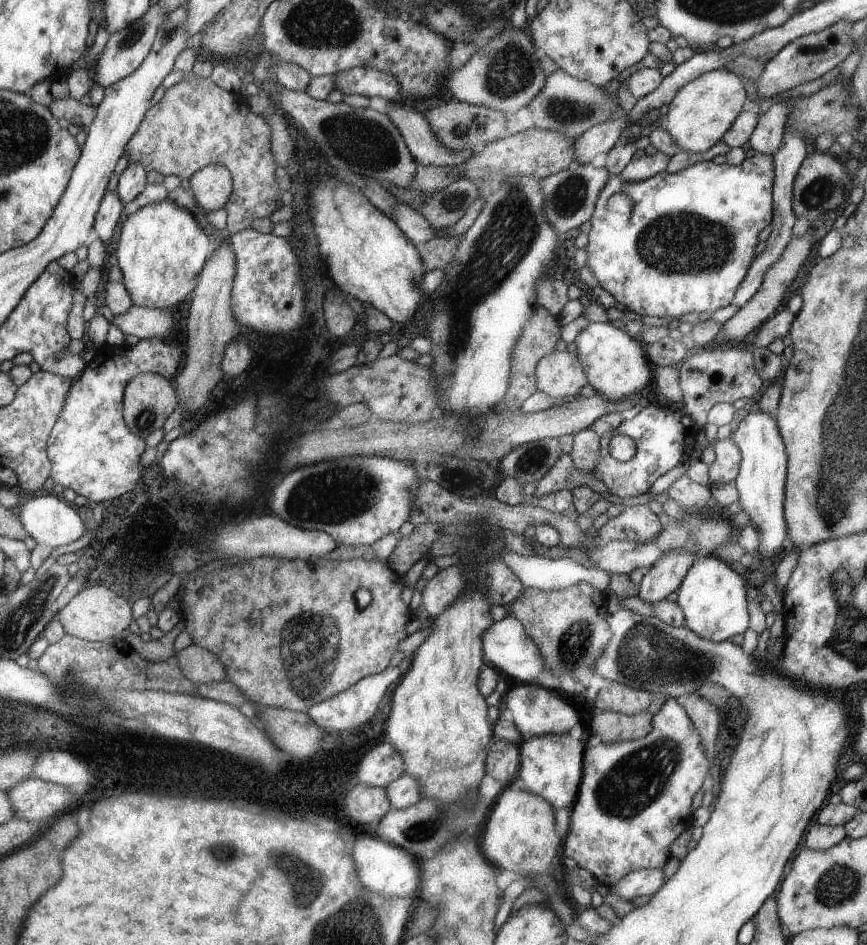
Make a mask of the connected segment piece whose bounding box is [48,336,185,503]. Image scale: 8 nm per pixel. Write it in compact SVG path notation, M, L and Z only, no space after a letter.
M155 336L152 338L139 340L133 347L121 347L117 352L114 352L114 348L110 351L110 354L102 353L98 357L92 366L87 367L86 372L78 377L78 380L74 382L70 389L70 396L66 400L66 404L63 404L61 413L59 414L56 424L53 426L53 432L50 433L48 440L48 455L53 461L53 477L55 484L60 484L64 488L72 488L78 496L82 494L84 498L88 498L90 503L106 502L126 499L126 492L132 492L132 488L136 486L136 482L140 480L142 476L142 465L140 464L141 454L147 449L146 442L142 438L135 435L128 427L124 417L124 394L126 385L133 380L134 377L140 373L153 373L154 375L160 375L165 379L174 378L176 372L178 372L178 366L182 362L182 354L185 354L185 344L179 337L174 339L165 339L164 337Z

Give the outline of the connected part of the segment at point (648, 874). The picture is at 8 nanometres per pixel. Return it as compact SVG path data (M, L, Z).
M640 869L627 874L611 887L611 892L617 894L622 900L640 898L640 896L652 896L665 884L663 870Z

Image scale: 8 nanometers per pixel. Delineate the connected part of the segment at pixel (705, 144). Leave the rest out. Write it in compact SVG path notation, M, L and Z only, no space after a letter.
M720 68L704 73L680 88L666 107L667 115L661 123L682 150L703 153L723 140L738 115L747 109L747 103L742 76Z

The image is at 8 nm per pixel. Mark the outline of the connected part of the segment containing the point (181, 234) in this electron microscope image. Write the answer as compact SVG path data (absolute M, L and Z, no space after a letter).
M164 200L135 210L122 223L112 261L120 267L123 285L134 305L165 309L180 304L197 288L208 256L215 252L215 245L228 237L224 230L215 231L214 236L208 238L189 210Z

